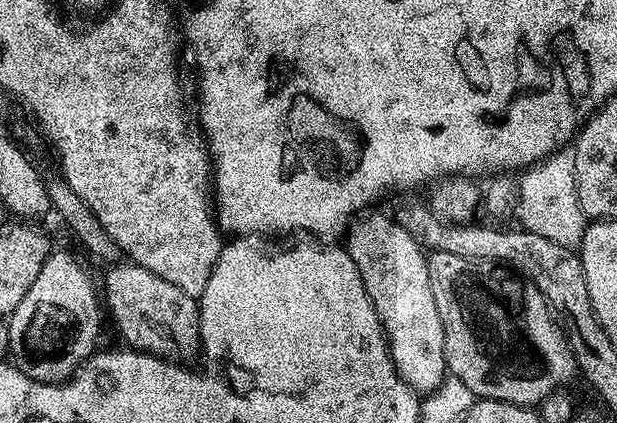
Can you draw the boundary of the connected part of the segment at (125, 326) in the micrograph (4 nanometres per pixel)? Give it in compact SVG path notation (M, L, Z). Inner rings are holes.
M131 261L113 264L108 270L102 286L104 303L129 348L167 359L199 352L199 311L194 297Z

